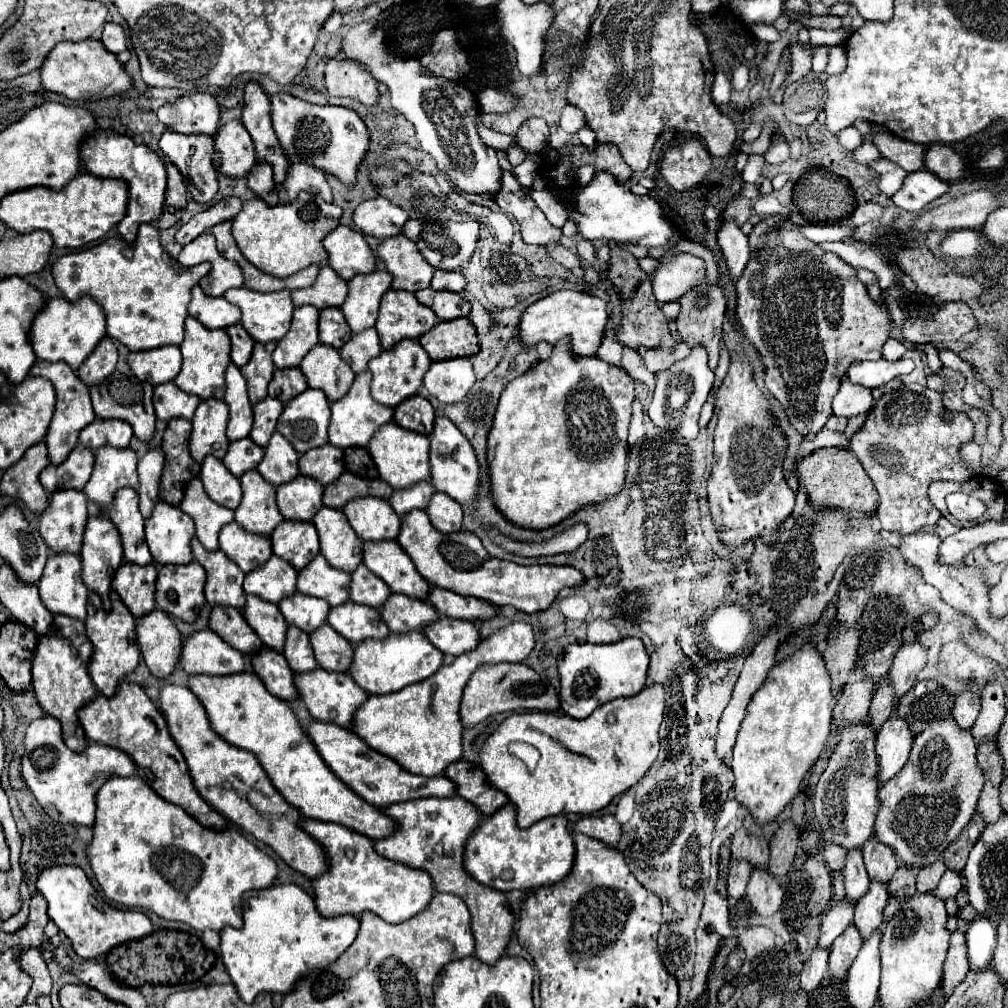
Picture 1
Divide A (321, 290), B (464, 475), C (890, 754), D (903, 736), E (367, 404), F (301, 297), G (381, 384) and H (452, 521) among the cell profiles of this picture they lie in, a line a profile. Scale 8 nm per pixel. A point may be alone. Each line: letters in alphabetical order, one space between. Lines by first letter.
A F
B
C D
E
G
H

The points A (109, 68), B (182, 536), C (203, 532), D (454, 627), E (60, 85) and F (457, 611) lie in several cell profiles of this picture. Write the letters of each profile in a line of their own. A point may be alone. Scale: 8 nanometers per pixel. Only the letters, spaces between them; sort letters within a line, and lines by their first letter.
A E
B
C
D
F

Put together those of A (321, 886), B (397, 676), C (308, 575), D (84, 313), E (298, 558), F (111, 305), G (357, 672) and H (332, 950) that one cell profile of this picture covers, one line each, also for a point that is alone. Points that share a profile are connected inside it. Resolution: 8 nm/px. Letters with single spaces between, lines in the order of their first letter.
A
B G
C
D
E
F
H

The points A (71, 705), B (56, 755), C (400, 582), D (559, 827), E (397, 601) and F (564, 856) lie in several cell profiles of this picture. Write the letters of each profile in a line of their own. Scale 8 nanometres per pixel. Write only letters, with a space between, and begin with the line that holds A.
A
B
C
D F
E

